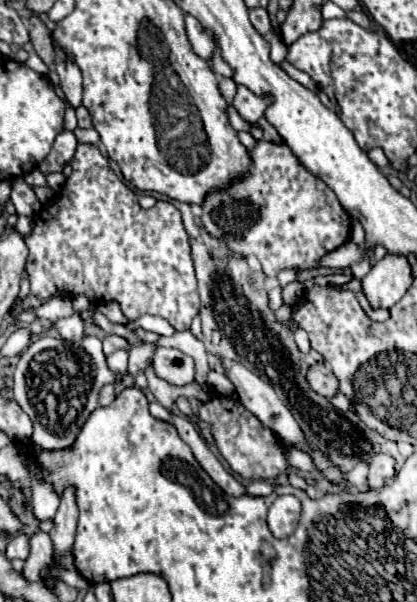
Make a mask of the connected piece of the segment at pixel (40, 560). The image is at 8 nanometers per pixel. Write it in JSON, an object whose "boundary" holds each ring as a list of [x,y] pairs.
{"boundary":[[[33,534],[31,536],[31,556],[27,558],[25,562],[25,570],[23,570],[23,576],[27,580],[39,580],[39,570],[43,566],[47,566],[55,556],[55,548],[51,544],[51,538],[49,534]]]}

